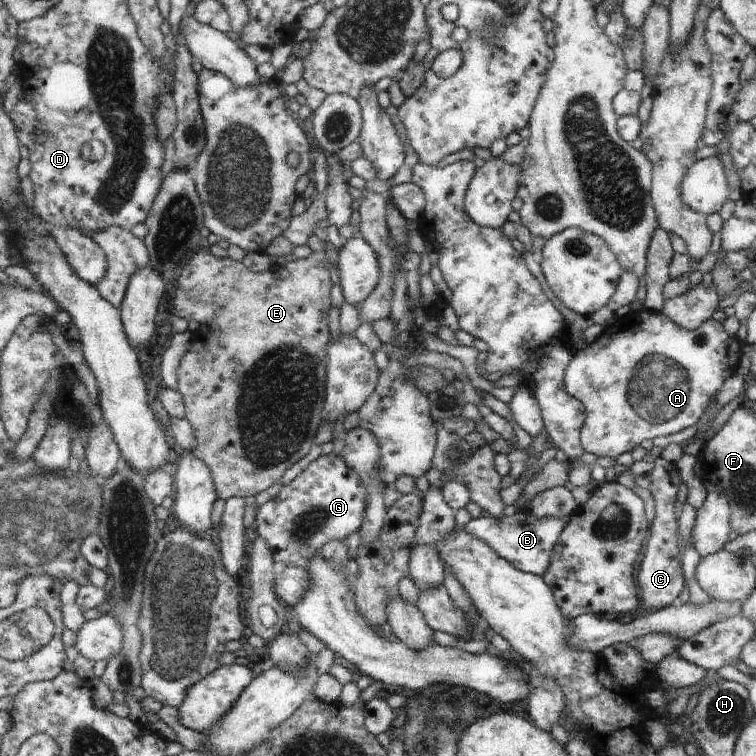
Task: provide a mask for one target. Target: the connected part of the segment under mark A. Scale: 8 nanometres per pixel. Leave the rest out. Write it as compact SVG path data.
M645 308L615 317L593 343L575 353L566 370L565 390L586 406L587 418L582 430L586 452L616 458L639 446L639 442L671 438L671 434L696 424L709 406L711 396L735 374L741 347L742 342L734 336L729 337L721 323L711 317L693 330L683 330L662 312Z

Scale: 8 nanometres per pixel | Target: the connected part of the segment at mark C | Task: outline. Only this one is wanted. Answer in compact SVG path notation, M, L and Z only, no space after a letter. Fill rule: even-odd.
M659 456L653 460L651 471L645 475L650 481L647 490L654 501L654 517L650 526L650 538L643 547L643 558L640 558L637 576L643 602L642 610L654 611L676 604L677 596L685 586L681 572L681 553L677 546L678 524L673 514L675 493L681 484L677 471L676 463Z

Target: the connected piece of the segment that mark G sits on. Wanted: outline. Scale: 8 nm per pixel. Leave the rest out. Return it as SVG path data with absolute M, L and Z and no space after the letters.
M341 454L321 455L275 497L257 508L254 534L269 544L275 562L307 568L323 546L335 540L343 542L350 534L360 532L370 509L367 488L361 474L351 470Z

